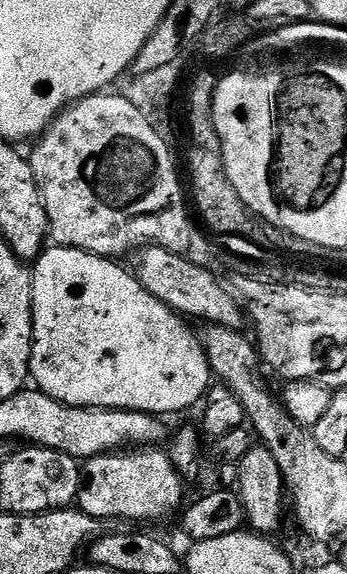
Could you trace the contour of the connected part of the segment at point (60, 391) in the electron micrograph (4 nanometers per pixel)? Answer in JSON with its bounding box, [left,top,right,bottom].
[31,246,211,418]

